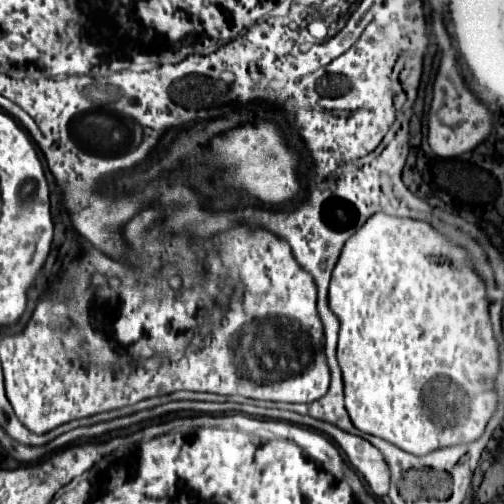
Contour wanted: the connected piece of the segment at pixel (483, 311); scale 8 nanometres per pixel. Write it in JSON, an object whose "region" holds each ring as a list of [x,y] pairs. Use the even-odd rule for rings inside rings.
{"region":[[[385,214],[371,216],[365,222],[365,226],[351,240],[347,240],[347,244],[341,252],[341,258],[333,270],[333,278],[331,278],[331,286],[329,286],[329,306],[341,322],[337,360],[343,370],[345,408],[347,408],[355,428],[359,428],[365,434],[385,438],[387,442],[399,446],[401,450],[407,450],[417,456],[423,456],[431,450],[451,446],[451,444],[461,444],[461,442],[467,444],[467,442],[477,440],[483,434],[491,414],[495,412],[495,404],[497,404],[497,398],[493,392],[493,380],[499,370],[499,352],[497,352],[497,342],[493,338],[493,332],[491,332],[485,286],[483,286],[481,278],[473,272],[473,266],[467,262],[465,252],[461,248],[451,246],[443,238],[443,234],[439,234],[435,228],[431,228],[425,222],[409,220],[409,218],[395,218],[395,216],[385,216]]]}

